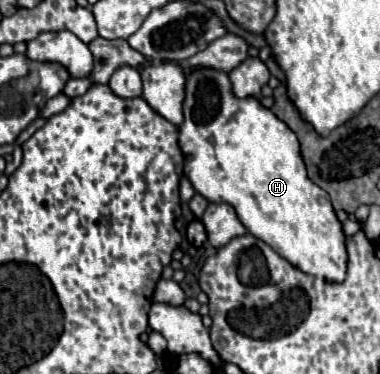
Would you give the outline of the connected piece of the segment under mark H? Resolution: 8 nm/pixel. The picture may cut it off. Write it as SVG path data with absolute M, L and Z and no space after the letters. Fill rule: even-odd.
M199 66L187 72L179 146L185 160L185 176L191 180L195 192L199 192L209 202L231 204L249 234L265 240L271 248L275 248L275 252L279 252L279 256L303 272L323 276L331 282L343 280L347 252L341 222L333 214L329 194L307 176L297 134L255 96L237 98L233 94L229 72L207 66Z

